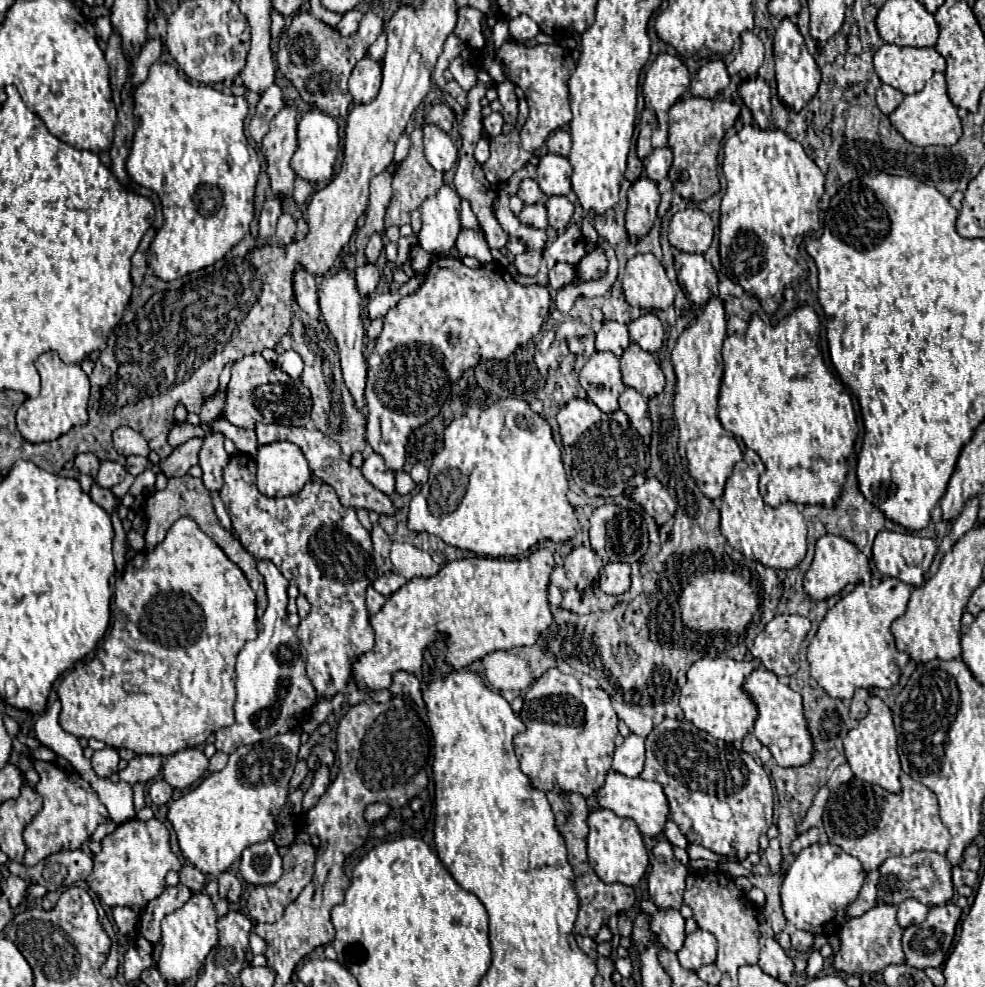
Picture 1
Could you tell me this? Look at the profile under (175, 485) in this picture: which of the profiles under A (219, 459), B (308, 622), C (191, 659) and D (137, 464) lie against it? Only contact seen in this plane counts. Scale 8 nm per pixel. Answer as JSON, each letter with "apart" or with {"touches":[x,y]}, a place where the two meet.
{"A":{"touches":[204,485]},"B":{"touches":[246,550]},"C":{"touches":[219,548]},"D":"apart"}

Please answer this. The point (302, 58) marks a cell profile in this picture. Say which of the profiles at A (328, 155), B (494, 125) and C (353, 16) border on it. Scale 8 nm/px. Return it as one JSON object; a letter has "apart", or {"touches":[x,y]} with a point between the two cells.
{"A":{"touches":[323,111]},"B":"apart","C":{"touches":[359,23]}}

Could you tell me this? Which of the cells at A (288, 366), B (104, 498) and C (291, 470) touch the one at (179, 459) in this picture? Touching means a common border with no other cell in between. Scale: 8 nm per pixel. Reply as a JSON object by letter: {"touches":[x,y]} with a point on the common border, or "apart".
{"A":"apart","B":"apart","C":"apart"}

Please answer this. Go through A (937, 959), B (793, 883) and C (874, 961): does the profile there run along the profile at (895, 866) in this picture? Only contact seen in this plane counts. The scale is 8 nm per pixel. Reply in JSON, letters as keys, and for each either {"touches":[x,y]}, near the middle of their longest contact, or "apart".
{"A":{"touches":[941,904]},"B":{"touches":[855,897]},"C":{"touches":[869,909]}}

